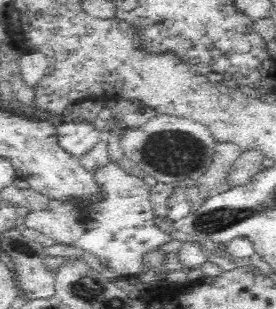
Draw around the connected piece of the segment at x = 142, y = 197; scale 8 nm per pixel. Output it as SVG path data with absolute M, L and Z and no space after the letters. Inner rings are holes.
M110 162L105 165L99 173L95 173L97 184L104 191L105 201L100 207L75 207L68 202L49 202L48 208L41 211L30 211L26 215L26 220L22 227L39 230L50 238L54 239L54 243L62 243L79 247L91 253L101 260L103 267L109 267L116 273L122 275L139 274L145 270L142 262L143 253L151 252L160 244L166 243L171 239L169 234L159 230L155 225L155 215L150 204L149 188L143 182L142 174L125 172L119 168L117 162Z

